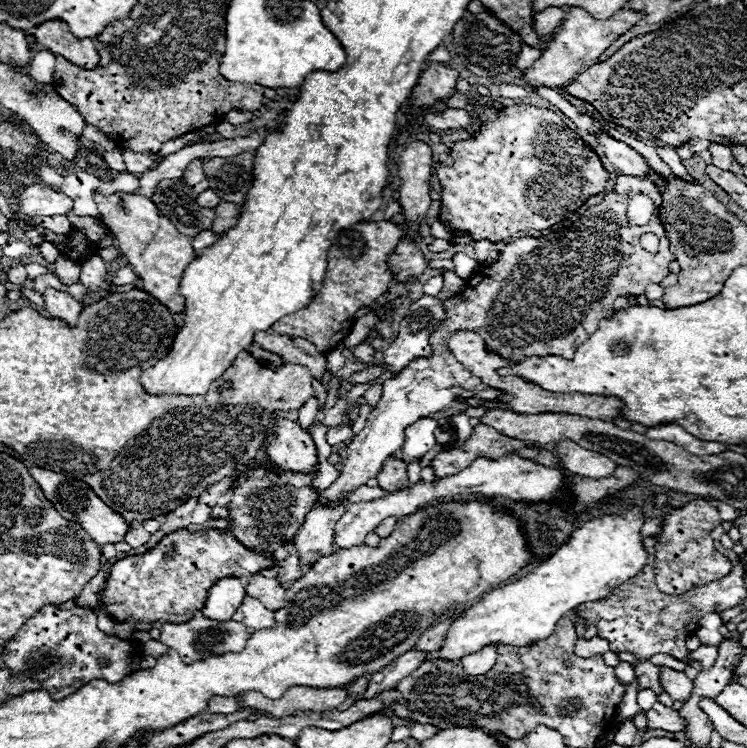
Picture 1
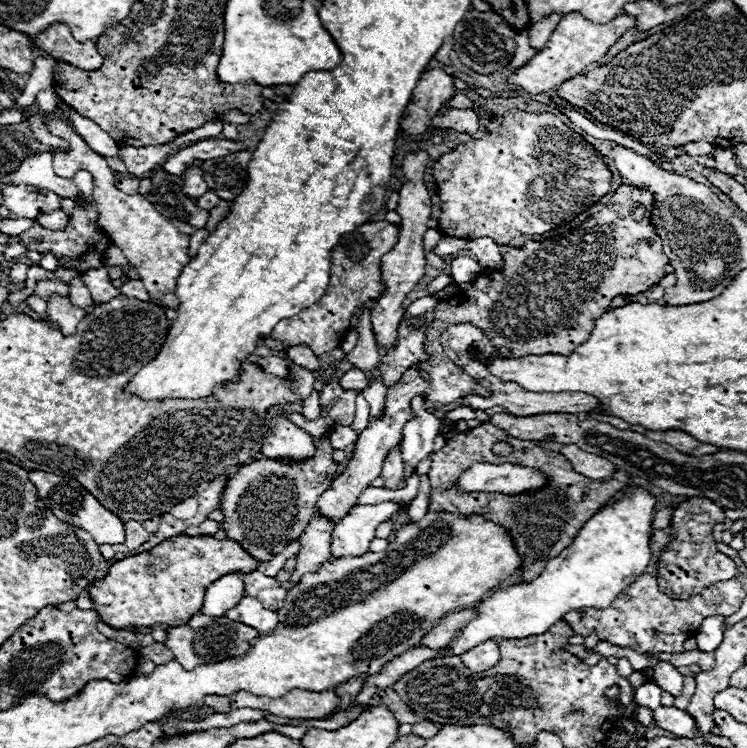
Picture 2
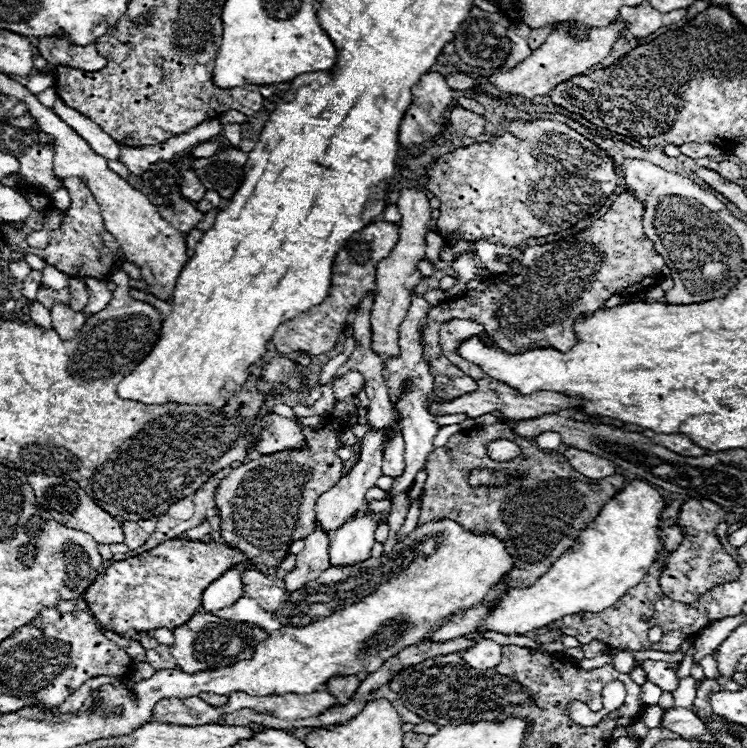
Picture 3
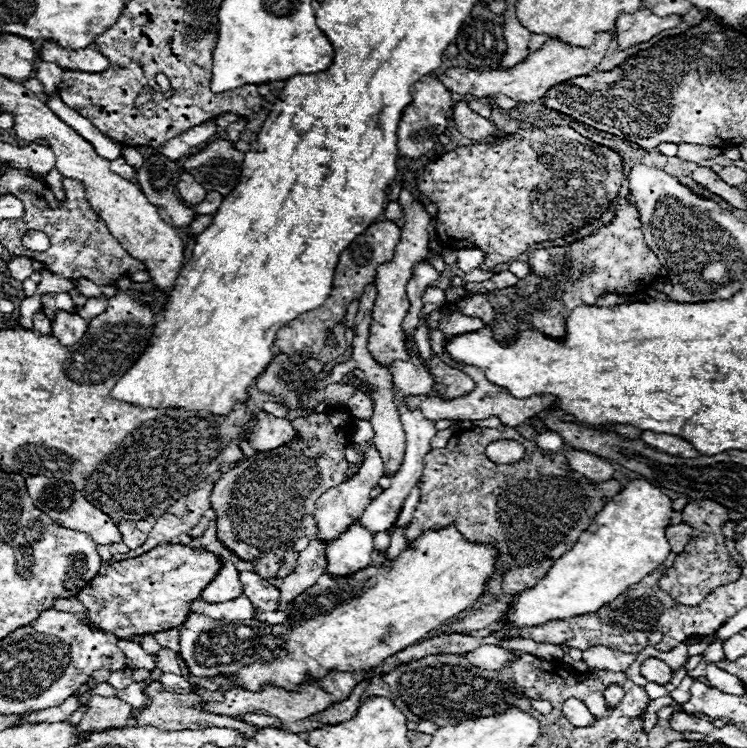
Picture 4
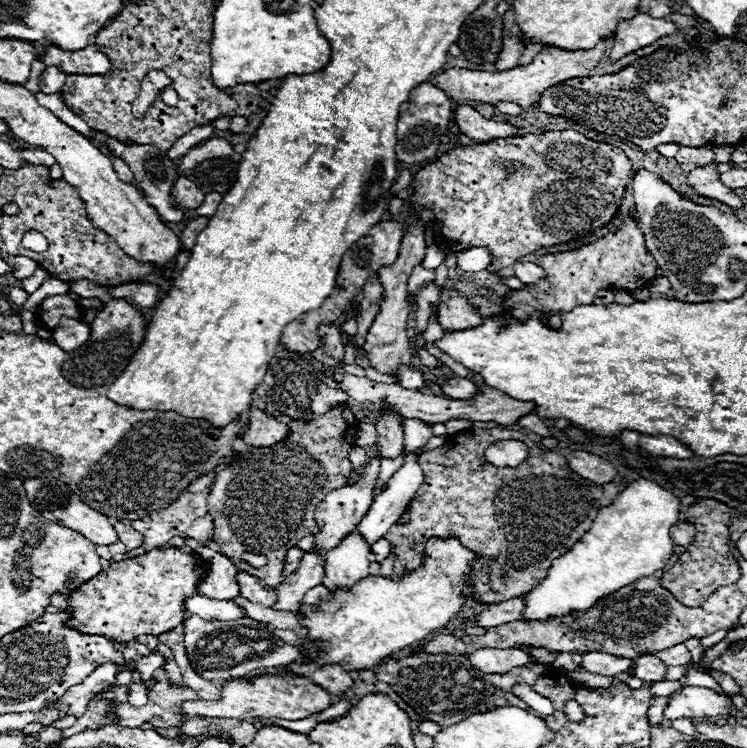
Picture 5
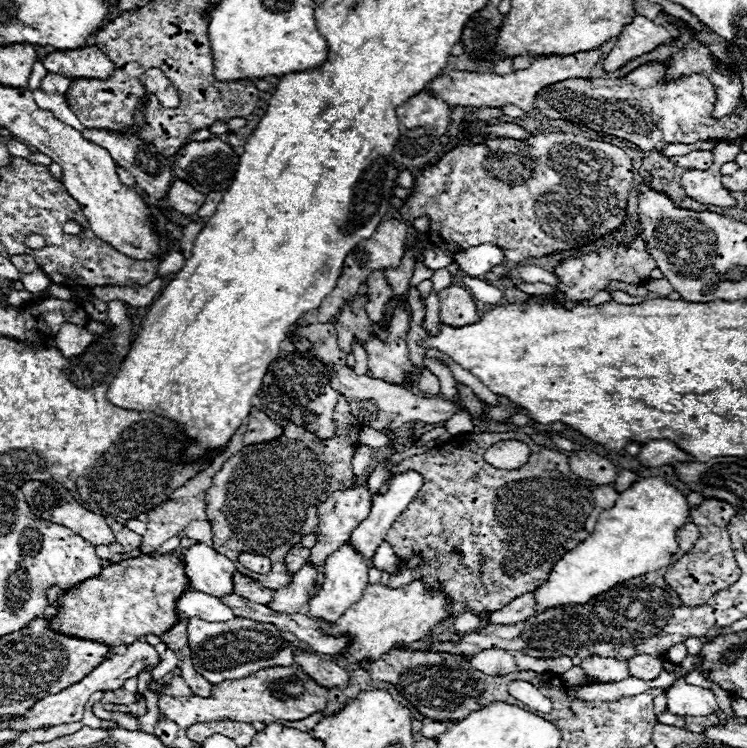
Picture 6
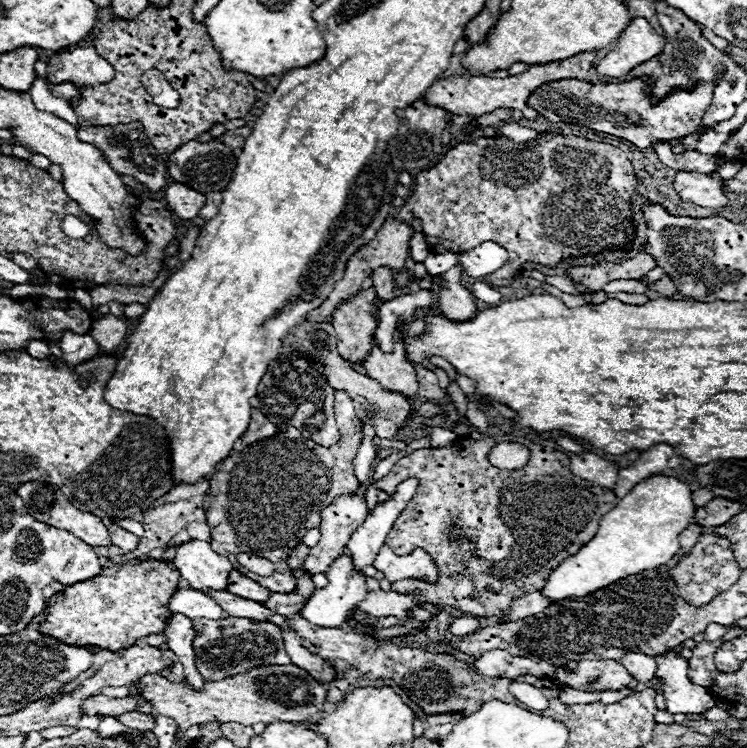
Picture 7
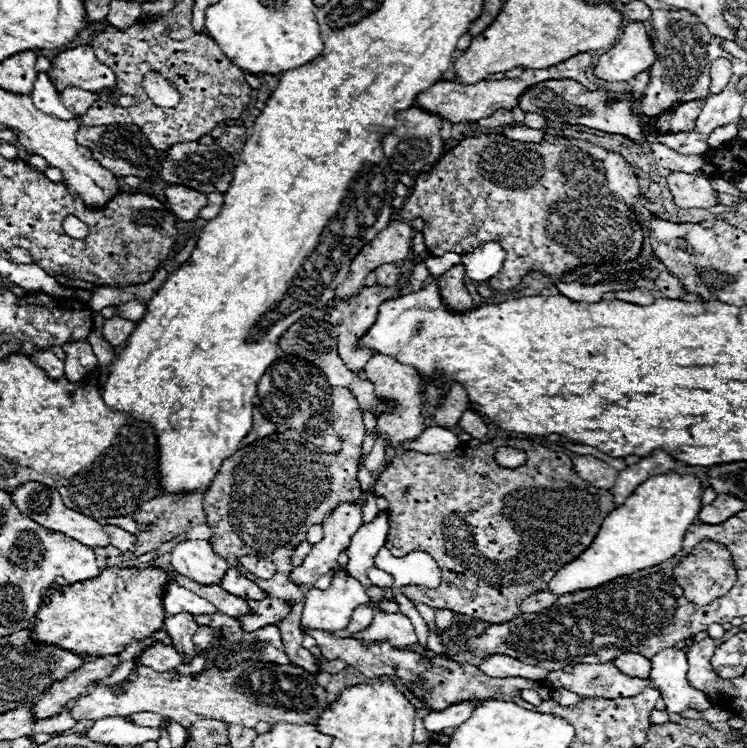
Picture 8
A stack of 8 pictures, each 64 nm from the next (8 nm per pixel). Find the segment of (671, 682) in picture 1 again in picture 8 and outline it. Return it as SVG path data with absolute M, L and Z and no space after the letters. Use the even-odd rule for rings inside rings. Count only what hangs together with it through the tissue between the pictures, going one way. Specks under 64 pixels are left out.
M626 652L626 654L620 654L614 662L616 662L616 666L618 666L624 674L628 674L628 676L642 678L642 680L648 680L648 678L650 678L652 662L650 662L648 658L644 658L642 654Z

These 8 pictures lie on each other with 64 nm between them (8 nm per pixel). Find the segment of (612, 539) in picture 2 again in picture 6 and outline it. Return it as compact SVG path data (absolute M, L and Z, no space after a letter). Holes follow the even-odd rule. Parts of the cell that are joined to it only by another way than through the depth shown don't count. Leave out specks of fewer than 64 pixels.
M642 478L634 482L628 490L624 490L624 494L618 496L612 508L600 514L590 538L580 542L574 550L564 554L564 558L560 558L552 566L548 580L534 592L536 594L536 614L542 614L552 608L560 608L560 606L586 604L596 594L602 594L604 590L610 590L612 586L620 582L626 582L636 576L644 576L648 572L668 566L672 554L676 554L678 550L676 530L688 522L690 522L690 506L686 504L686 498L674 486L666 484L662 478Z

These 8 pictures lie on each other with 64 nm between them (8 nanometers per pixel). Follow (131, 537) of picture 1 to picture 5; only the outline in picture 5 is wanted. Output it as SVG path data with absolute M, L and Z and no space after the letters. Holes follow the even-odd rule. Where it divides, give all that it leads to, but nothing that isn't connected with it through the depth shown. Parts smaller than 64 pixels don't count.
M116 522L114 524L114 528L116 528L116 532L118 532L118 538L120 538L120 542L128 548L128 550L134 550L134 548L138 548L138 546L142 546L142 540L144 540L144 536L140 534L140 532L136 532L130 524L124 524L124 522Z

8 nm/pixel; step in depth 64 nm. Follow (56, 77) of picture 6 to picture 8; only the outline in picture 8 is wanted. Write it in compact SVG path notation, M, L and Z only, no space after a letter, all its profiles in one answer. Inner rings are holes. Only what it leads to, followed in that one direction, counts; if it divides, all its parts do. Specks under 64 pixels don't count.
M74 86L64 88L64 90L60 92L60 98L62 98L62 102L66 104L66 108L68 108L72 114L76 114L76 116L84 114L84 112L92 106L92 102L96 100L94 94L84 92L84 90L76 90Z

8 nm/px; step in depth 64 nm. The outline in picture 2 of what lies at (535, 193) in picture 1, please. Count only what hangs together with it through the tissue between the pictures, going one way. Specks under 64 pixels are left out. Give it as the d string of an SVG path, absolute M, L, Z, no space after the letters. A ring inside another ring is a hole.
M516 108L508 110L500 118L494 118L482 138L464 142L450 154L432 162L432 172L442 200L442 214L438 218L442 232L466 240L488 236L496 244L504 246L518 234L544 234L564 222L570 222L590 204L608 194L612 184L612 174L606 168L604 158L580 134L560 122L558 116L550 112L522 112Z

